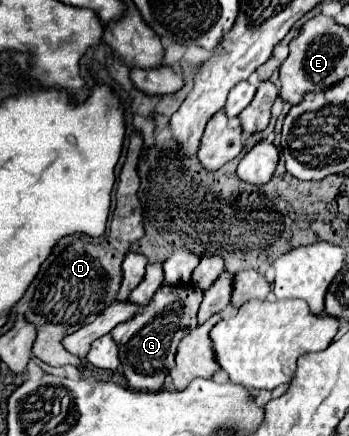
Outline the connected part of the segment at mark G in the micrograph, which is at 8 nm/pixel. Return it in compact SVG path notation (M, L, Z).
M159 288L151 304L141 308L131 320L111 330L119 346L119 360L123 374L135 390L161 390L167 372L173 368L173 358L179 342L185 338L187 328L197 326L197 310L203 294L195 288Z

